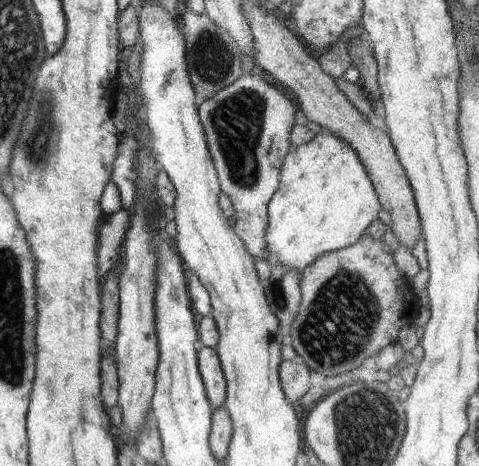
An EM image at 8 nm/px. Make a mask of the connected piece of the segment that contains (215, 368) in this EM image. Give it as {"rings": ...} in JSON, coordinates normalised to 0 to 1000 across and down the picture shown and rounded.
{"rings":[[[418,730],[407,740],[413,745],[411,781],[430,854],[445,880],[468,873],[474,830],[453,751],[420,740]]]}

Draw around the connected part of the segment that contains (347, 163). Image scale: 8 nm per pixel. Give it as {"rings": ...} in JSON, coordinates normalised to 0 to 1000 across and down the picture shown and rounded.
{"rings":[[[681,279],[674,288],[658,290],[643,309],[612,315],[593,339],[580,412],[559,438],[559,489],[551,502],[555,536],[566,558],[574,556],[589,571],[630,586],[672,545],[745,524],[764,491],[793,466],[802,466],[800,448],[777,386],[764,373],[760,348],[752,348],[743,322],[735,322],[722,300],[710,300],[710,292]]]}

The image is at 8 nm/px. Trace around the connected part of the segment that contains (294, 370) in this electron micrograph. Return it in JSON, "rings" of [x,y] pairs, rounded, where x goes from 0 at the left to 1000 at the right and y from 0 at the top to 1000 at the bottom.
{"rings":[[[593,773],[585,781],[585,826],[589,839],[601,858],[601,865],[622,867],[626,854],[635,854],[635,845],[643,845],[647,837],[647,794],[628,775]]]}

